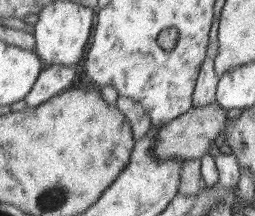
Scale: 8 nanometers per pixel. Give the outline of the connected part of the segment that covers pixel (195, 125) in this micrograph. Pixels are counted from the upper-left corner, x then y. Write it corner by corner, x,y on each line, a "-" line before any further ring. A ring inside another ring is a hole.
219,102
199,107
192,106
183,115
169,121
157,131
157,137
155,137
157,141
155,141
151,154
155,154
161,160
175,157
179,157
183,161
201,158
208,153
214,139
223,132
227,121
227,110
221,107

